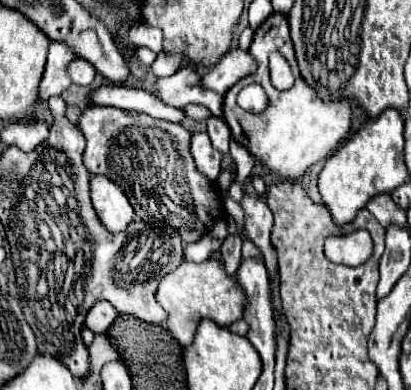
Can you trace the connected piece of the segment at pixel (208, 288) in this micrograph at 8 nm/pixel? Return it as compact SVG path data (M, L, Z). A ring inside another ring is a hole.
M208 259L204 263L192 263L192 261L184 261L180 267L176 267L172 273L168 273L156 293L158 303L168 311L168 319L164 323L164 327L174 335L174 339L178 339L178 343L182 343L182 347L192 345L194 341L194 333L196 327L202 319L210 317L214 321L218 321L218 325L232 325L234 321L242 319L244 315L244 305L246 305L246 295L242 291L242 287L238 285L236 277L232 279L220 261L216 259Z

